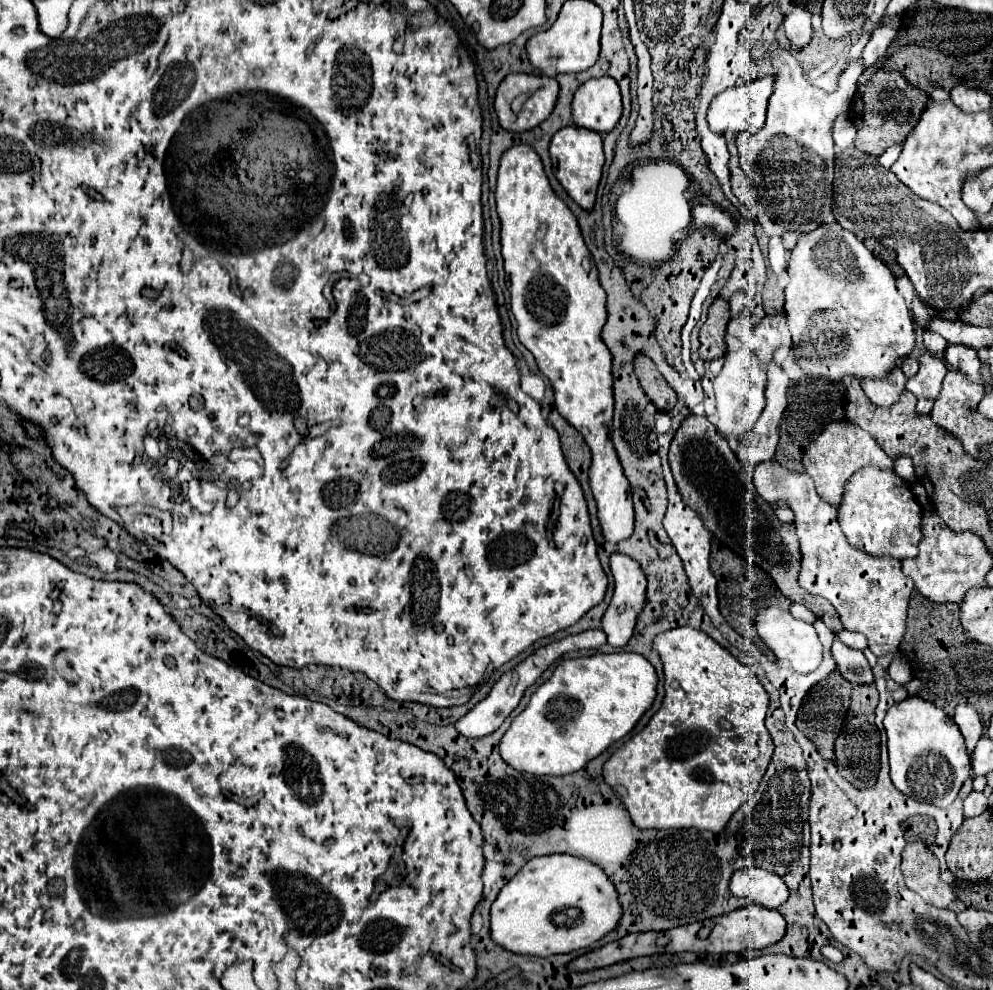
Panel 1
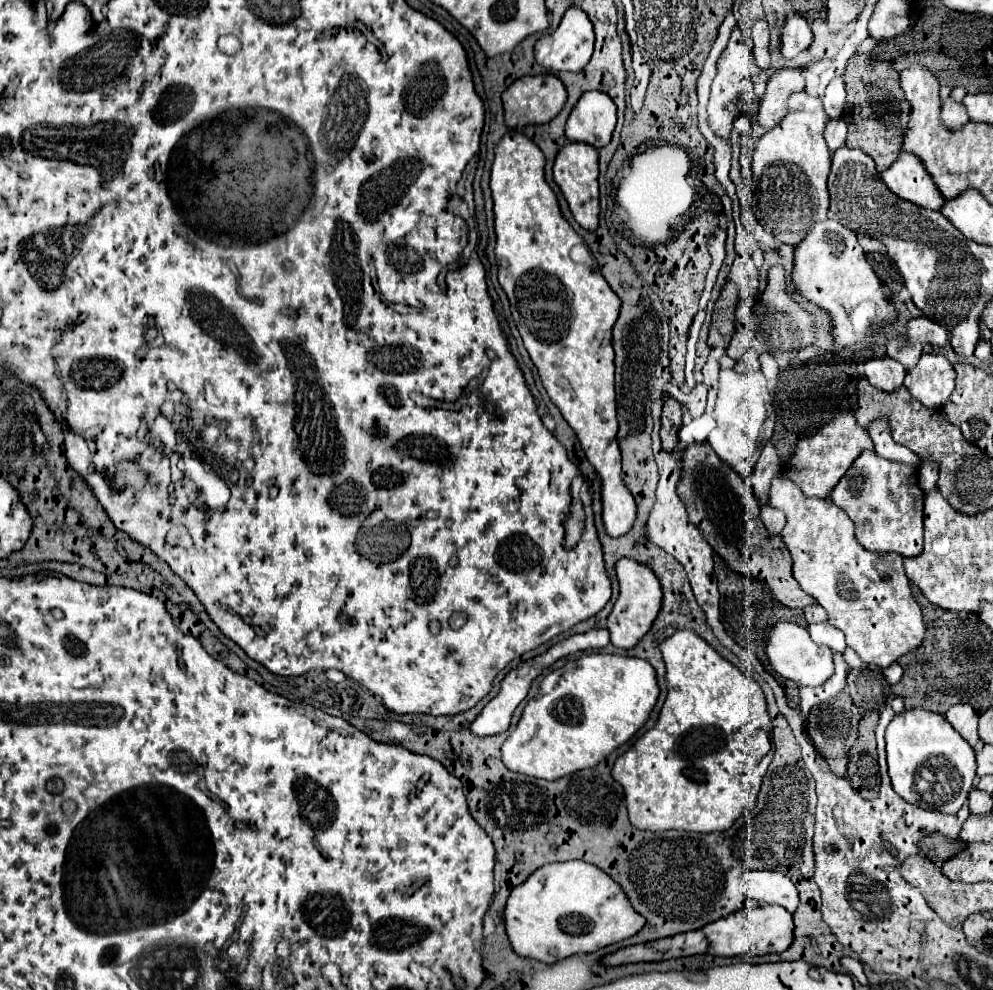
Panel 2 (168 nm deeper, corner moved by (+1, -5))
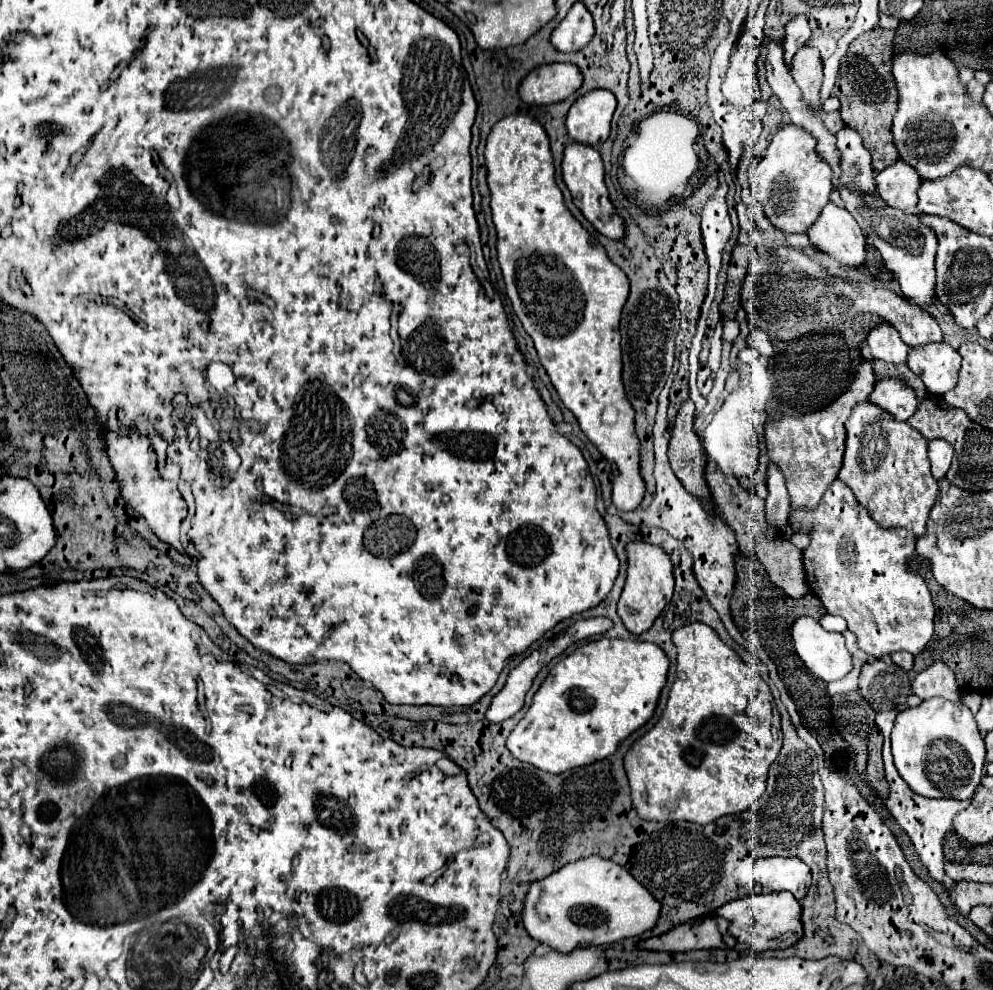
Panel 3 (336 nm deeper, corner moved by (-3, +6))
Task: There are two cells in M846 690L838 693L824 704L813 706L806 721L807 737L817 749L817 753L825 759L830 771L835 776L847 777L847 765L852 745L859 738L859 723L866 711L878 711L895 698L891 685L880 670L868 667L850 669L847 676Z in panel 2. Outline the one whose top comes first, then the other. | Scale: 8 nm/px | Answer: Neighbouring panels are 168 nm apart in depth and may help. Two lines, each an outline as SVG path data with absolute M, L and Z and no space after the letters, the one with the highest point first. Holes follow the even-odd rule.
M868 667L850 669L847 676L846 691L853 704L861 713L878 711L895 698L891 685L880 670L870 670Z
M846 690L838 693L834 698L824 704L813 706L806 721L807 737L817 749L817 753L825 759L830 771L835 776L847 777L847 765L852 745L859 738L859 723L863 713L853 704Z

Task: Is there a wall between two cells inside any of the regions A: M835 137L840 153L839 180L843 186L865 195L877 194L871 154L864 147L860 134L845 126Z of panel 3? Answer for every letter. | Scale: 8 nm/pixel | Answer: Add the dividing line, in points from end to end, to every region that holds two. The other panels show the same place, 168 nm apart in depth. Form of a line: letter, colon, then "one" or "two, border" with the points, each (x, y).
A: one

